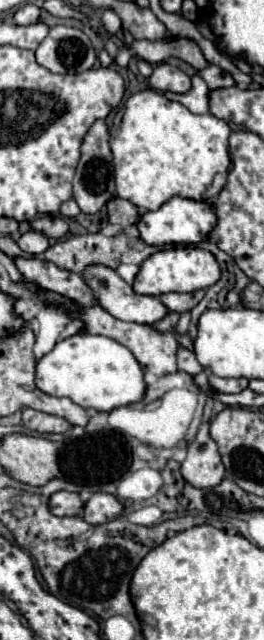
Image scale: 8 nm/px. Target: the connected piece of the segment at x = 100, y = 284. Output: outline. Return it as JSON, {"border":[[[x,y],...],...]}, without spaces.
{"border":[[[86,266],[86,270],[82,270],[80,274],[84,278],[84,282],[90,286],[90,290],[94,292],[96,302],[100,300],[100,306],[116,316],[118,320],[128,320],[128,322],[140,322],[140,324],[154,324],[160,318],[164,318],[168,314],[168,308],[156,298],[156,296],[140,296],[132,290],[132,286],[128,286],[118,274],[116,270],[108,268],[108,266]]]}

